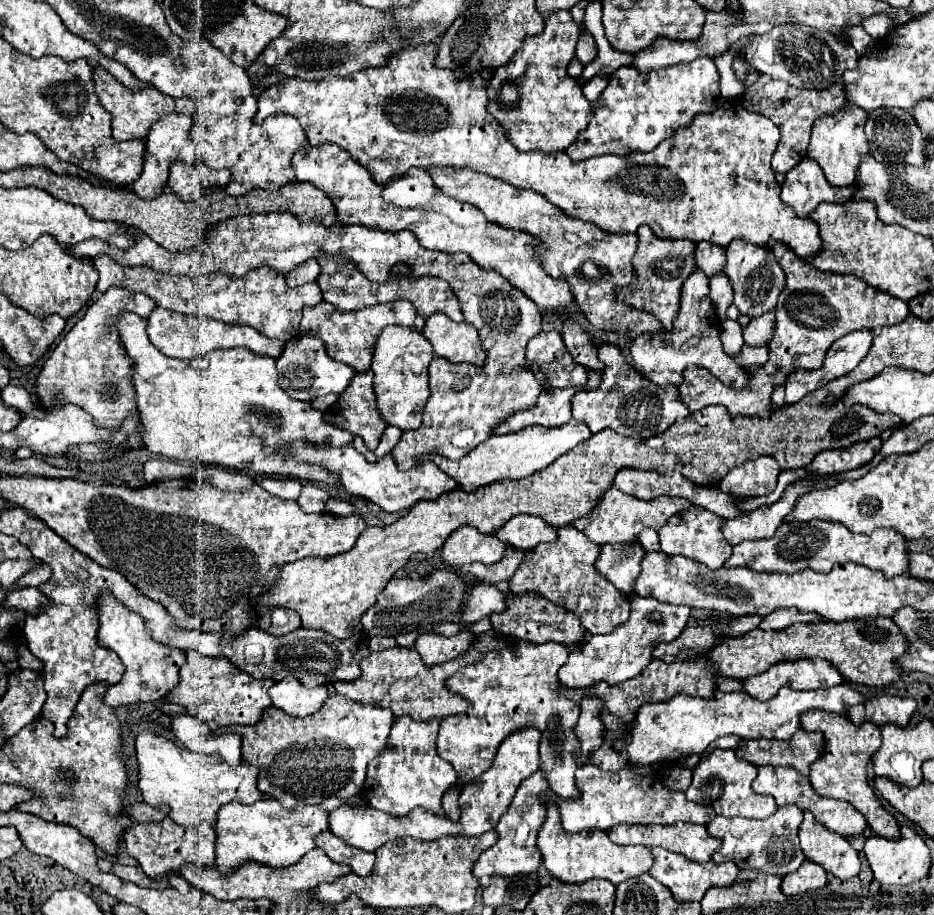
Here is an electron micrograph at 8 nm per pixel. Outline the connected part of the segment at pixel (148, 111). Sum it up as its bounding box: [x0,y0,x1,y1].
[94,66,196,142]

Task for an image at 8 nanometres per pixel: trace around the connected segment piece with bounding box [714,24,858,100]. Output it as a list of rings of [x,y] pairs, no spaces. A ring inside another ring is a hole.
[[[784,24],[776,26],[774,30],[754,36],[746,44],[738,48],[730,48],[724,54],[714,58],[714,64],[720,72],[720,92],[728,100],[736,100],[742,96],[740,82],[734,82],[734,58],[748,62],[760,74],[768,74],[774,80],[786,80],[792,86],[804,88],[828,88],[832,82],[840,82],[844,70],[852,70],[858,62],[856,50],[844,44],[830,32],[806,26],[806,24]]]

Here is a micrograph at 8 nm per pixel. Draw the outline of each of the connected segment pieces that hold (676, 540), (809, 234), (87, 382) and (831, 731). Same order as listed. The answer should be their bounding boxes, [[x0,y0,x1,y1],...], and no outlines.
[[666,506,732,570],[254,44,822,258],[36,286,156,426],[800,710,898,838]]

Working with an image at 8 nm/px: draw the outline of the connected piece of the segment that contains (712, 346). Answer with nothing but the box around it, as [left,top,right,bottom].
[630,270,750,388]

